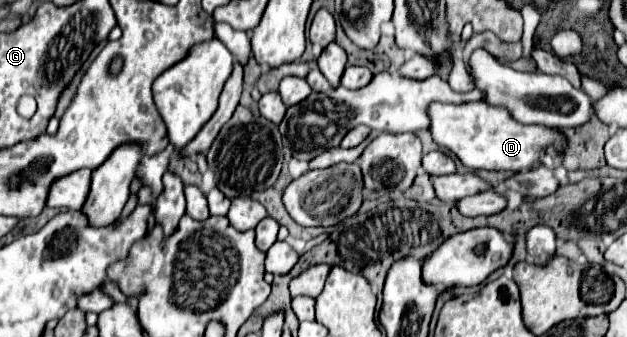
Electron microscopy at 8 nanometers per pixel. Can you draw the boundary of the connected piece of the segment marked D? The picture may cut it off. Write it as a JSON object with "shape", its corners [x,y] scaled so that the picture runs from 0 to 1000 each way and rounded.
{"shape":[[[742,303],[742,309],[684,309],[681,344],[687,356],[684,392],[691,421],[719,445],[748,504],[815,504],[831,510],[850,499],[860,475],[860,451],[872,433],[898,439],[888,421],[888,386],[872,374],[837,374],[815,356],[805,320],[786,320],[774,303]]]}

